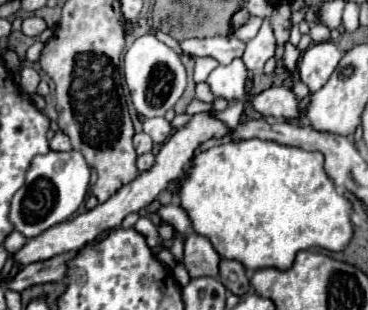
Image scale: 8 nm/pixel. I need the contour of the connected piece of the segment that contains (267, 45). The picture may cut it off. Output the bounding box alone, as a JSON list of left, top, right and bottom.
[242,18,276,72]

